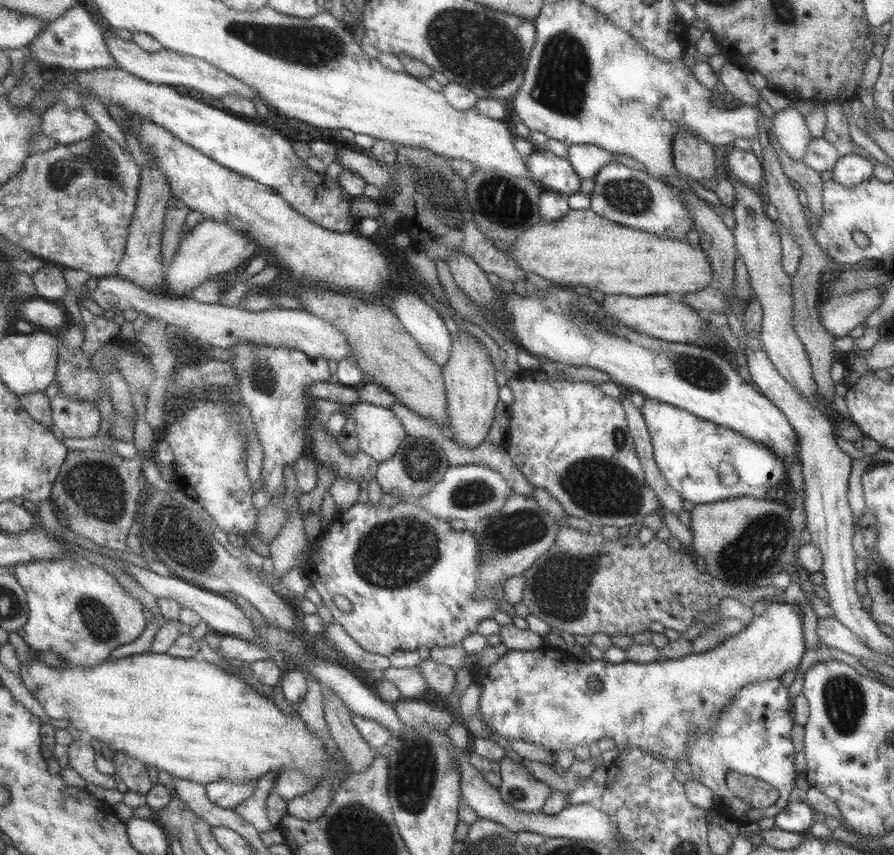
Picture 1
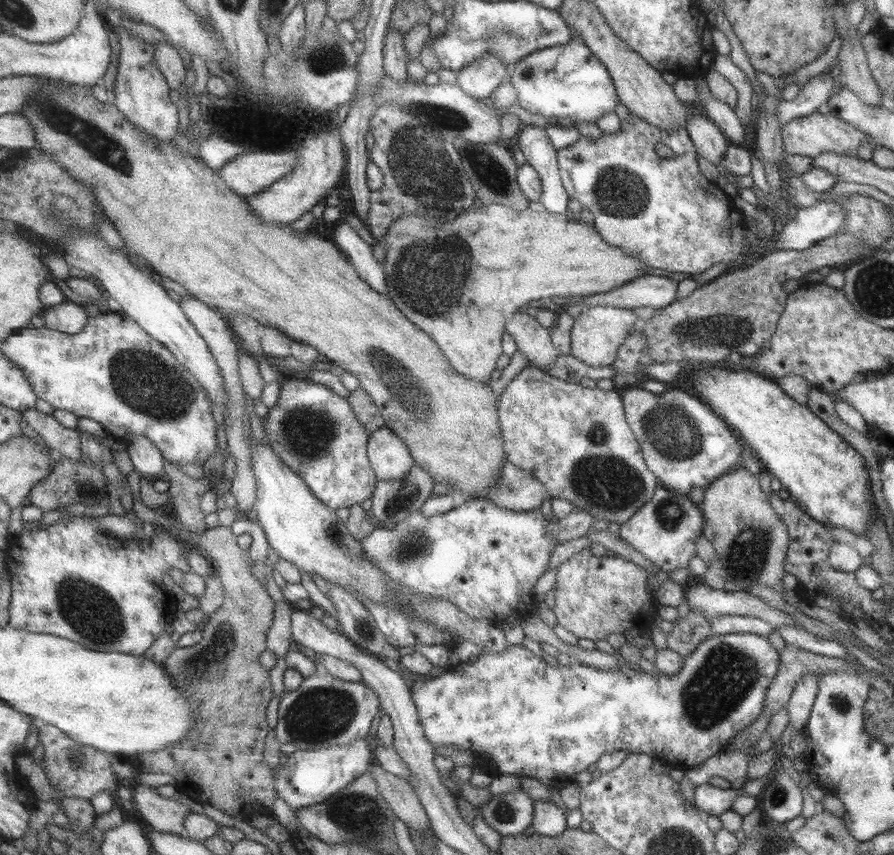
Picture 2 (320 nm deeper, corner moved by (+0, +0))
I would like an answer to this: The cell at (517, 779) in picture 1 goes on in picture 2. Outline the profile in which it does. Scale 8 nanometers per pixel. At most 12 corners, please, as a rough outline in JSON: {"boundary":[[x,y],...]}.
{"boundary":[[518,790],[492,795],[482,819],[501,837],[532,824],[533,800]]}

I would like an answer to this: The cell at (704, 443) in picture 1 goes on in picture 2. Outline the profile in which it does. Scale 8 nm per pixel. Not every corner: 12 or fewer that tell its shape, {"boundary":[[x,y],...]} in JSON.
{"boundary":[[672,386],[620,397],[646,467],[687,496],[744,442]]}

